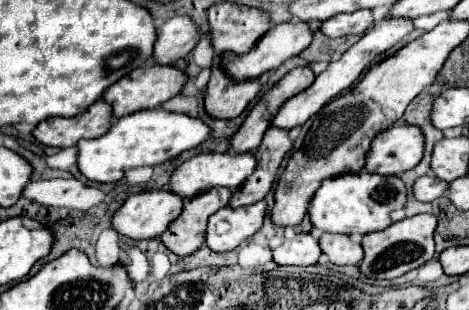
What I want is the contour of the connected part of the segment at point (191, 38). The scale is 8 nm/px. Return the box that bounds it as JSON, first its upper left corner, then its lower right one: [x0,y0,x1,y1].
[153,16,199,64]

